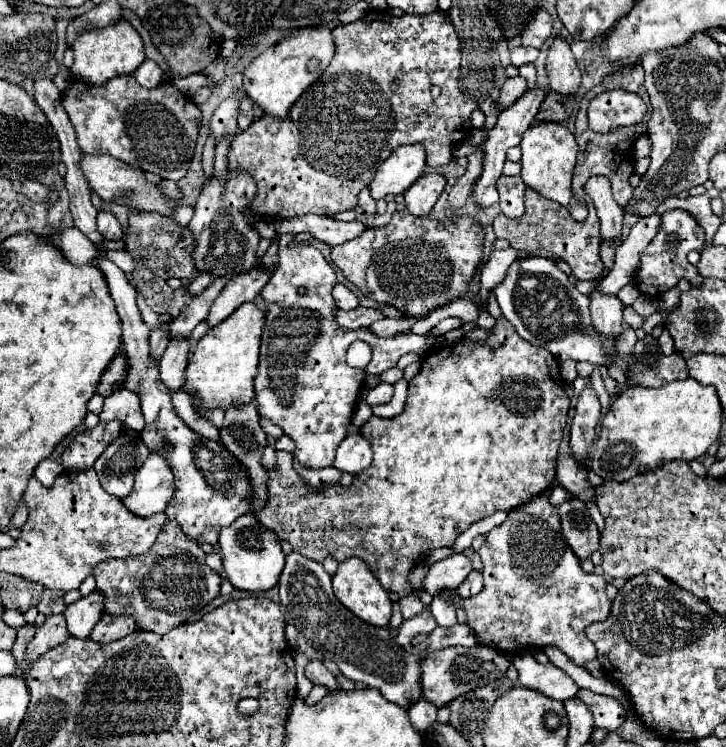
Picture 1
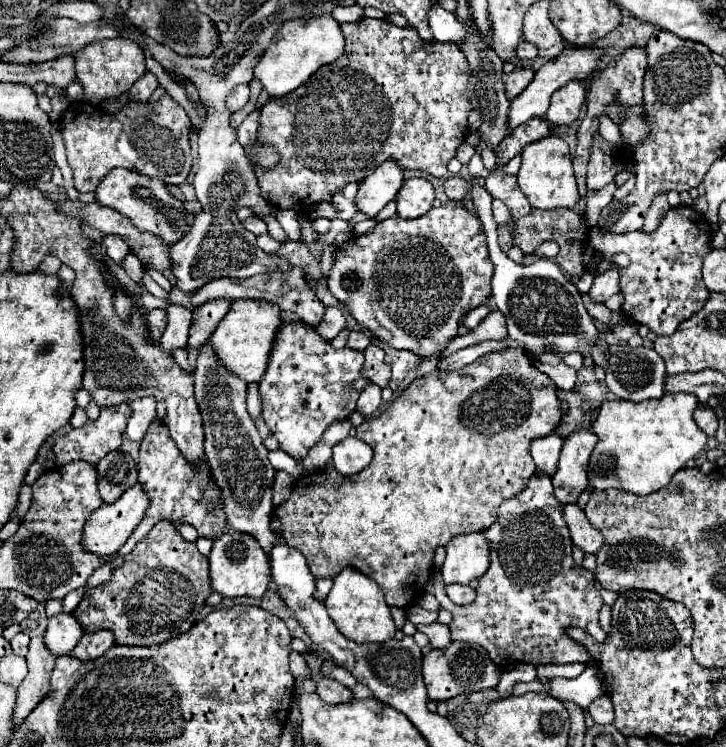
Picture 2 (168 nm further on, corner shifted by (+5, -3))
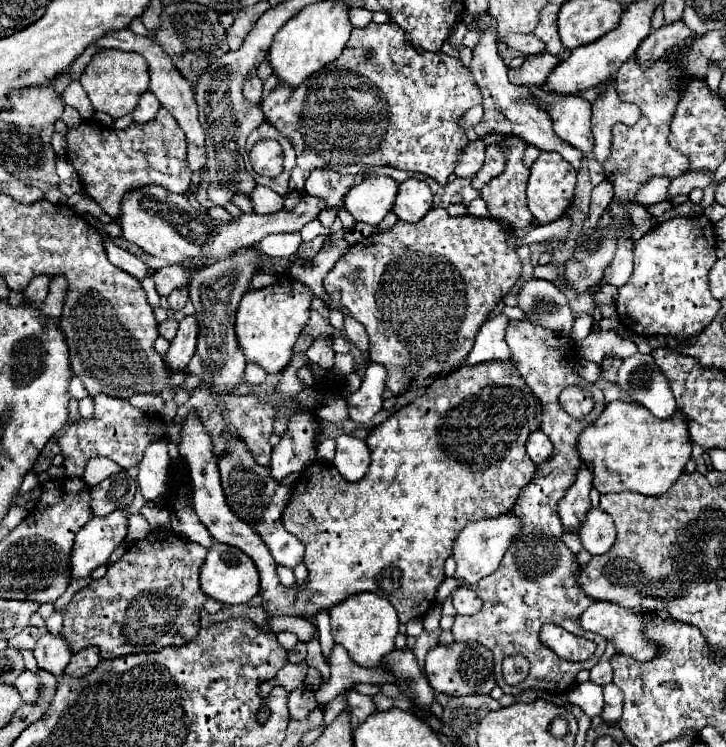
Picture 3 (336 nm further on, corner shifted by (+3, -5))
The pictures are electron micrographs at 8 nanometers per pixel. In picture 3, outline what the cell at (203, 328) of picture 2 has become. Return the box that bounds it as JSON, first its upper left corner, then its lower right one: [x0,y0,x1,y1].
[164,316,198,372]

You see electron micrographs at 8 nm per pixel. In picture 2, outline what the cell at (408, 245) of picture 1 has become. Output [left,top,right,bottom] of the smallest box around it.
[328,204,494,358]

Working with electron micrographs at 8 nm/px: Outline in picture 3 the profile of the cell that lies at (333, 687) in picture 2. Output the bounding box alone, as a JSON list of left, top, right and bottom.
[346,690,376,728]

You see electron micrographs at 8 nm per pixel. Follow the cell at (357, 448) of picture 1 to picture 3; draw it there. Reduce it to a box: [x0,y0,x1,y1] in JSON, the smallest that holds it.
[334,434,370,482]

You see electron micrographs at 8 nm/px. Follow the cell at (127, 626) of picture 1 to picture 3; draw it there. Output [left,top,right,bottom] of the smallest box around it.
[64,648,102,676]

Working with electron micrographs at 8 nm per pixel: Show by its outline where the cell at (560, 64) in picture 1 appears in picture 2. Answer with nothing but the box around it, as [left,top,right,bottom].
[546,82,586,126]

